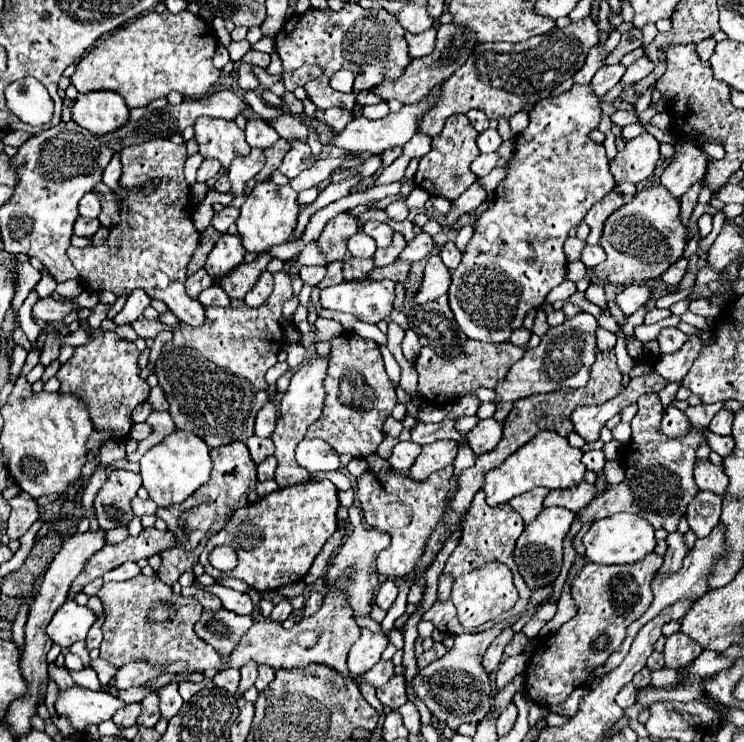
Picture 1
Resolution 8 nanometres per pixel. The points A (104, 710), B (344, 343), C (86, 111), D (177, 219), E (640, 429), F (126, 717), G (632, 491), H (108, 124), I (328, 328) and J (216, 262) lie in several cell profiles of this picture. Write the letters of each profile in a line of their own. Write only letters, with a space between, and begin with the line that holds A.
A
B
C H
D
E G
F
I
J

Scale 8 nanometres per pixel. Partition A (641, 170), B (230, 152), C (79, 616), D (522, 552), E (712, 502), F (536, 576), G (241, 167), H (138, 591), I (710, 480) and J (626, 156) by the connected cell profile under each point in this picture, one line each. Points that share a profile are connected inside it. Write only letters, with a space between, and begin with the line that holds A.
A J
B
C
D F
E
G
H
I

